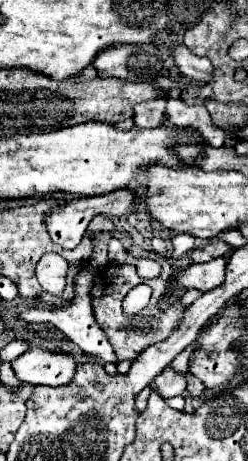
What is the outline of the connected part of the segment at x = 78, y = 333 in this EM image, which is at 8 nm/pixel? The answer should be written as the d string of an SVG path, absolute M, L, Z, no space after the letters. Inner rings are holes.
M87 269L83 275L79 275L77 279L77 287L75 287L75 303L69 303L67 307L61 307L61 309L47 309L47 307L31 307L27 311L21 313L21 317L29 323L53 323L57 329L61 329L73 343L77 343L85 353L93 355L93 357L101 357L103 361L107 363L117 363L117 357L111 349L111 343L105 335L105 331L99 329L97 321L93 319L93 307L91 307L91 295L89 291L93 289L93 273Z

